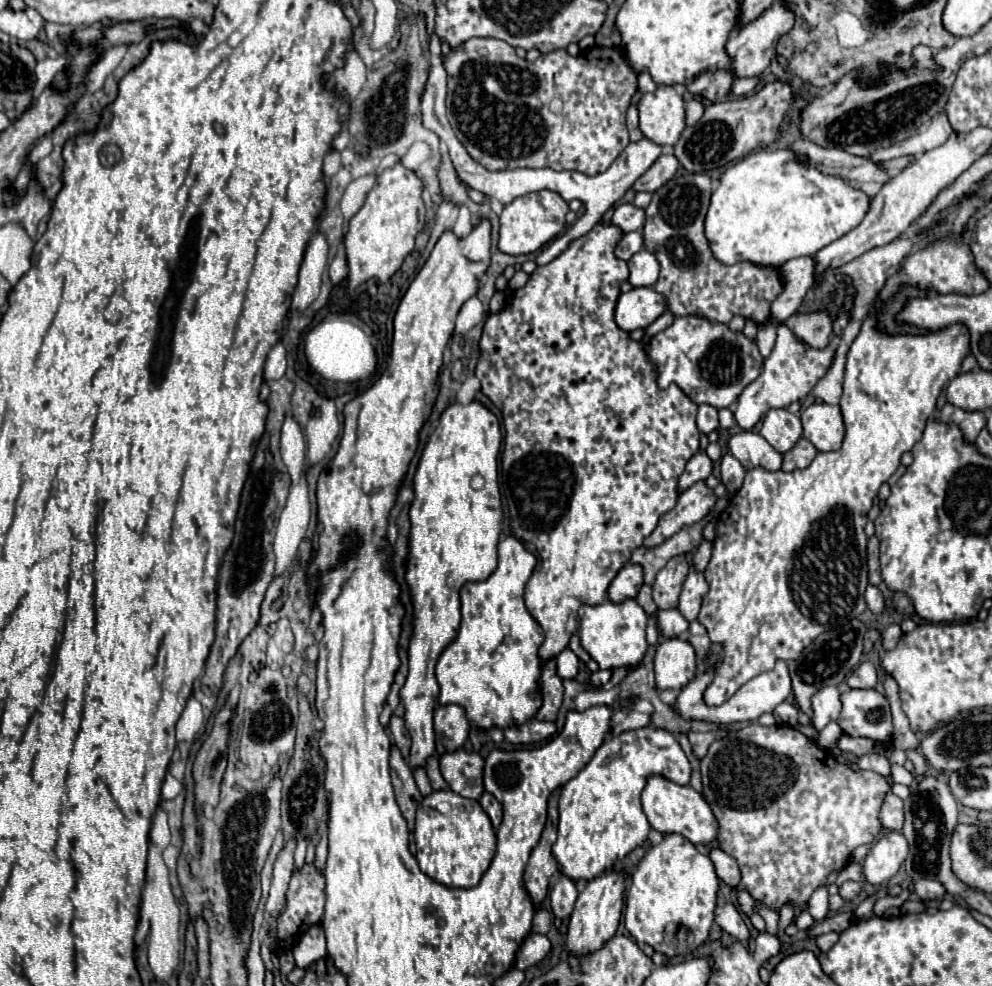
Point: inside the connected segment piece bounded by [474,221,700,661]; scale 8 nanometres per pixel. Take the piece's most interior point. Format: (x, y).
(593, 452)

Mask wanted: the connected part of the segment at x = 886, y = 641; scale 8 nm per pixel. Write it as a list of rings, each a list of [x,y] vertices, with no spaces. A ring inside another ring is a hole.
[[[890,625],[884,633],[882,633],[882,645],[884,645],[884,649],[888,651],[888,649],[894,649],[896,647],[896,643],[898,643],[898,639],[900,639],[900,635],[902,635],[902,631],[900,631],[900,625]]]

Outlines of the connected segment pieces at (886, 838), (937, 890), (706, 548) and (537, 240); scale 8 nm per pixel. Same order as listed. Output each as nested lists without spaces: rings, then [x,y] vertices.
[[[900,831],[884,833],[864,859],[864,877],[872,885],[884,885],[892,879],[908,855],[908,841]]]
[[[920,879],[914,883],[914,893],[918,895],[918,899],[922,903],[930,903],[930,901],[936,901],[936,899],[942,899],[946,895],[946,889],[938,883],[938,881],[932,881],[932,879]]]
[[[702,541],[700,547],[698,547],[698,551],[696,551],[696,555],[694,555],[694,559],[692,559],[692,567],[694,567],[694,571],[702,573],[702,571],[706,569],[708,561],[710,561],[710,555],[712,555],[712,543]]]
[[[544,189],[538,193],[528,193],[528,195],[516,197],[510,205],[504,207],[504,211],[500,215],[498,249],[508,255],[526,255],[526,253],[538,251],[542,245],[556,239],[560,235],[560,231],[566,227],[566,213],[568,213],[568,203],[554,191]]]

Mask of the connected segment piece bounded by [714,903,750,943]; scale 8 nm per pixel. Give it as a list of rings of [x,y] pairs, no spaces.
[[[726,903],[722,907],[716,909],[716,919],[714,919],[726,933],[730,933],[732,937],[736,937],[738,941],[746,943],[750,937],[750,931],[738,911],[738,907],[734,903]]]

